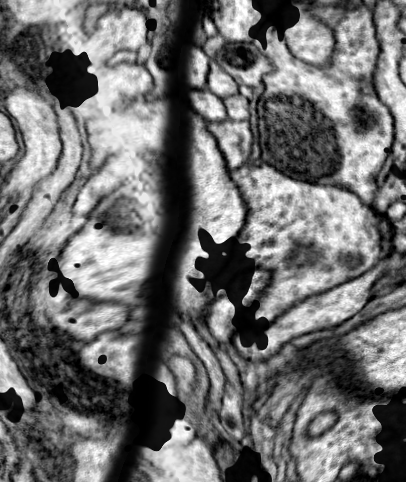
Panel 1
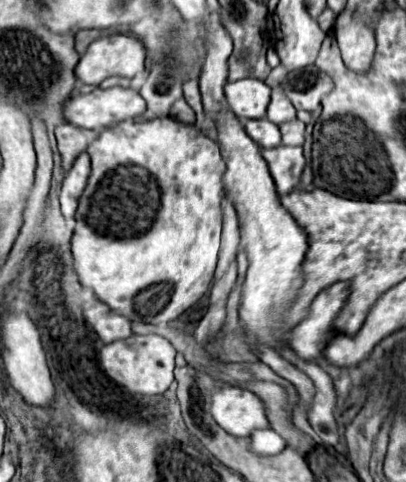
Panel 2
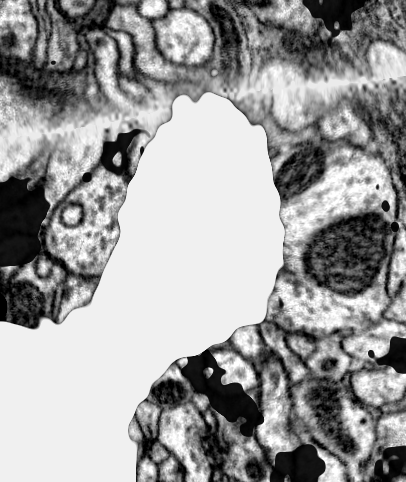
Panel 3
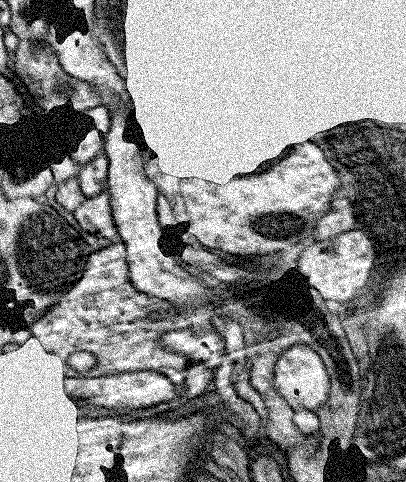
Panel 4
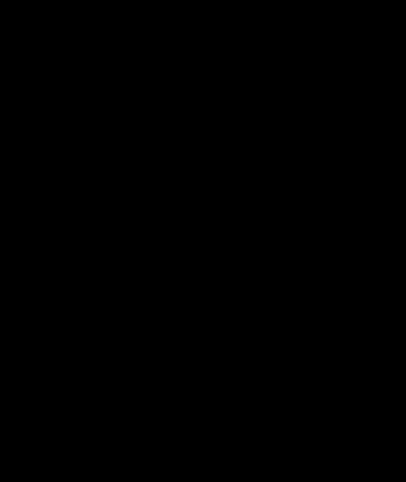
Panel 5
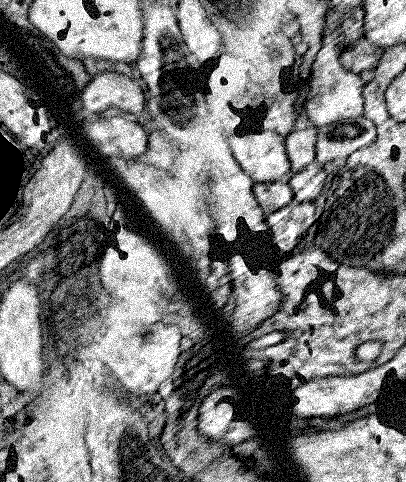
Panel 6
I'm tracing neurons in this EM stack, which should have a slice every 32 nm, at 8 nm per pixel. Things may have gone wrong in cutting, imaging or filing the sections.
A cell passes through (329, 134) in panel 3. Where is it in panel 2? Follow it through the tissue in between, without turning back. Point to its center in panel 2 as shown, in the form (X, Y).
(111, 326)

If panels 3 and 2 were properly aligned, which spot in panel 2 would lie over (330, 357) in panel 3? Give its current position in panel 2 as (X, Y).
(159, 96)

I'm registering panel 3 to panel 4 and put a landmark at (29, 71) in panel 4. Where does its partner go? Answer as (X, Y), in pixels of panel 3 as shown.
(232, 459)

